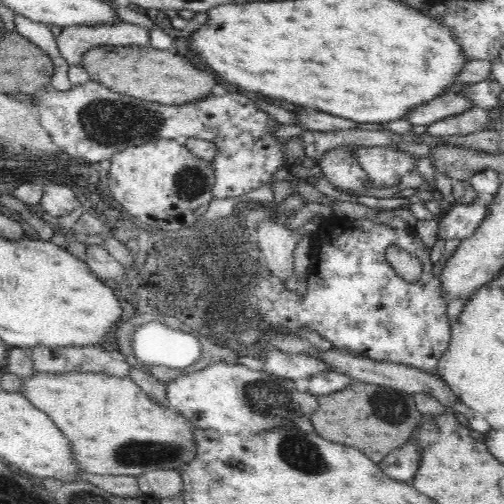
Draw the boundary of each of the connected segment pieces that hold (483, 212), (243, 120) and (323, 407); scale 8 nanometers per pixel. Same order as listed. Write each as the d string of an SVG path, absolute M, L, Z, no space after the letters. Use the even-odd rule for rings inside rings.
M476 198L472 203L467 204L455 204L449 207L448 214L444 216L444 219L439 221L438 235L439 238L445 240L459 239L464 240L469 238L471 234L474 234L475 230L478 230L482 224L486 224L486 220L492 216L492 210L496 206L496 200L492 202L484 200L484 198Z
M89 80L61 92L51 88L32 92L28 105L56 146L69 157L84 158L92 163L108 160L116 150L140 146L152 138L188 136L212 140L221 148L219 157L212 161L218 179L214 190L216 198L233 198L256 190L268 183L284 164L283 145L266 133L274 118L259 109L251 96L234 94L234 90L226 87L212 98L193 105L168 106L134 98Z
M353 381L343 391L320 396L318 400L320 408L311 418L318 434L326 440L354 446L378 464L390 452L412 440L415 430L420 428L424 420L418 410L415 394L380 385L363 385Z

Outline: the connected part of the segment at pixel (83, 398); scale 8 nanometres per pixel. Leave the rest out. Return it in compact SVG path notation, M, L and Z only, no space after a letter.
M36 373L31 379L26 380L23 388L23 395L30 399L34 406L43 410L49 417L54 420L58 428L70 439L75 453L78 456L78 461L85 466L87 472L94 474L111 474L122 476L135 476L138 478L145 472L154 472L154 470L177 470L182 472L185 466L192 462L198 462L198 443L197 434L198 428L193 425L191 420L186 418L177 408L172 408L171 405L164 405L159 400L154 400L148 393L144 392L130 377L118 378L110 376L106 373L64 373L63 375L49 375L44 373Z

